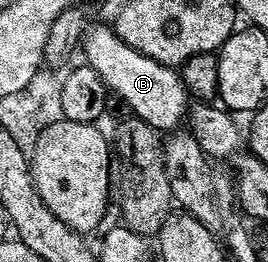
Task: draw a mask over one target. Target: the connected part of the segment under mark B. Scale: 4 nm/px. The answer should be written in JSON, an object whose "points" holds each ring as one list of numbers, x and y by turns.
{"points":[[89,26,82,36,82,48,88,58,85,59,87,66,92,67,98,77,102,77,111,94,126,101,129,112,135,118,146,121,161,133,179,128,190,103,179,74,173,68,165,67,163,63,130,49,130,45,116,36,111,26,100,26,104,27]]}

